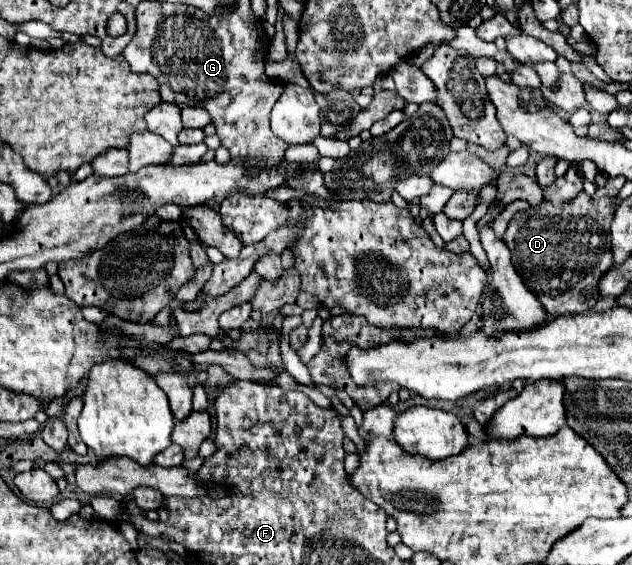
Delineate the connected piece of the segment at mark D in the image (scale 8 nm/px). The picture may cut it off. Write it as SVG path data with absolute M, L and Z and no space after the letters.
M584 192L564 206L552 206L552 202L544 200L538 206L532 206L524 212L514 214L504 234L504 242L512 252L512 262L522 282L528 286L530 292L536 294L536 298L540 300L540 304L544 306L548 314L552 316L580 314L580 312L590 310L596 304L596 300L600 298L598 280L604 274L604 270L614 266L612 246L608 240L612 218L614 218L612 198L594 200Z

